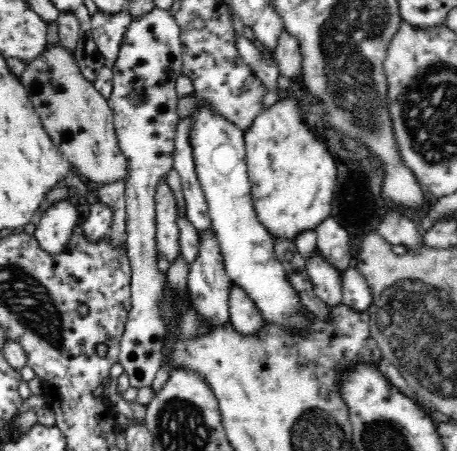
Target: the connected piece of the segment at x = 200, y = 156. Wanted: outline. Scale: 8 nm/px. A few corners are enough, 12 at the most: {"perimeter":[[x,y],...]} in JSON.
{"perimeter":[[200,100],[196,171],[228,276],[264,320],[305,321],[253,207],[244,132]]}

